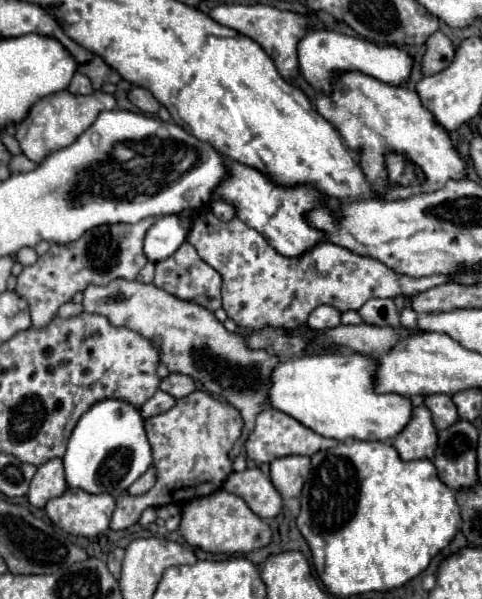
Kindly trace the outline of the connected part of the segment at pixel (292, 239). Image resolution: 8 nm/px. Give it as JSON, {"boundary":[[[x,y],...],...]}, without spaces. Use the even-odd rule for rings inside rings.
{"boundary":[[[233,159],[225,161],[227,165],[227,177],[213,189],[211,201],[223,199],[225,203],[233,205],[237,211],[237,217],[249,225],[251,229],[257,229],[269,245],[273,245],[279,253],[285,253],[287,257],[297,257],[297,253],[305,253],[309,245],[317,245],[317,241],[325,239],[321,233],[313,233],[309,225],[305,225],[305,209],[313,209],[317,201],[321,201],[321,193],[317,193],[313,187],[297,187],[297,189],[281,189],[269,181],[263,173],[257,173],[257,169],[249,169],[247,165],[241,165]]]}

